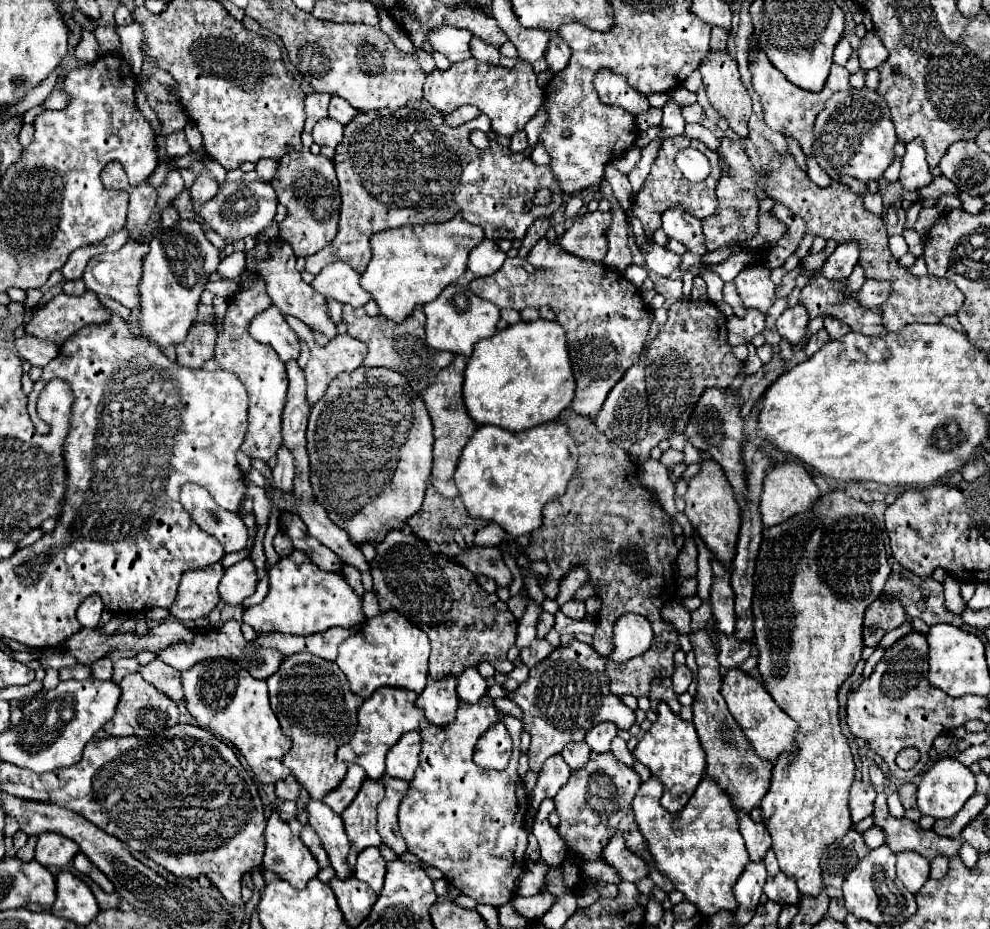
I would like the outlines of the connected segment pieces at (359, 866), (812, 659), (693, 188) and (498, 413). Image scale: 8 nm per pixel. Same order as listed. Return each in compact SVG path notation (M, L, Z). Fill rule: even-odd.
M367 847L357 855L355 877L367 883L375 893L381 891L383 877L385 877L385 859L381 857L379 847Z
M843 489L819 495L809 511L795 515L777 527L763 531L761 551L753 575L753 617L755 645L759 649L759 673L765 689L775 703L799 725L793 745L795 751L783 753L771 777L771 787L761 801L763 825L771 833L773 853L785 875L795 877L801 895L819 895L823 891L819 859L825 847L851 827L847 795L855 777L855 763L845 735L839 727L837 689L851 675L863 651L863 613L883 591L891 571L885 547L875 537L875 515L869 503L853 501Z
M671 137L671 139L665 139L661 149L657 151L657 159L651 167L651 173L647 175L645 179L645 185L643 189L635 195L635 201L633 201L633 213L637 215L637 219L643 223L643 229L645 233L651 237L655 229L661 227L661 211L665 211L669 205L683 205L691 215L695 215L697 219L705 219L709 215L713 215L717 211L717 197L715 197L715 189L717 189L717 183L719 183L719 177L721 177L721 169L719 169L719 157L715 151L711 151L707 145L703 145L701 141L691 141L687 137ZM683 147L695 147L699 149L703 155L707 155L709 163L711 163L711 173L705 181L701 183L691 183L683 177L683 173L675 167L675 155L683 149Z
M519 321L475 345L467 361L463 399L479 425L497 425L507 431L525 431L553 421L575 395L573 365L567 351L565 329L557 321Z

